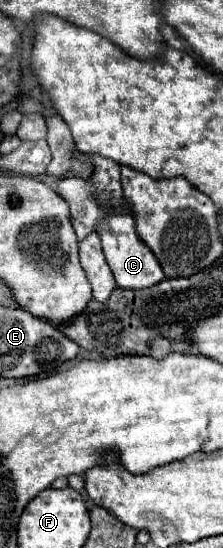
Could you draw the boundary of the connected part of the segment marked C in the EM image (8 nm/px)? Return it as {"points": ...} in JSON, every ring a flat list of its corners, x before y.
{"points":[[111,215,111,219,107,219,107,223,103,223,97,233,101,237,107,265,111,267,111,273,121,289,147,289,165,279,155,255,139,241,135,233,135,219,131,215]]}

